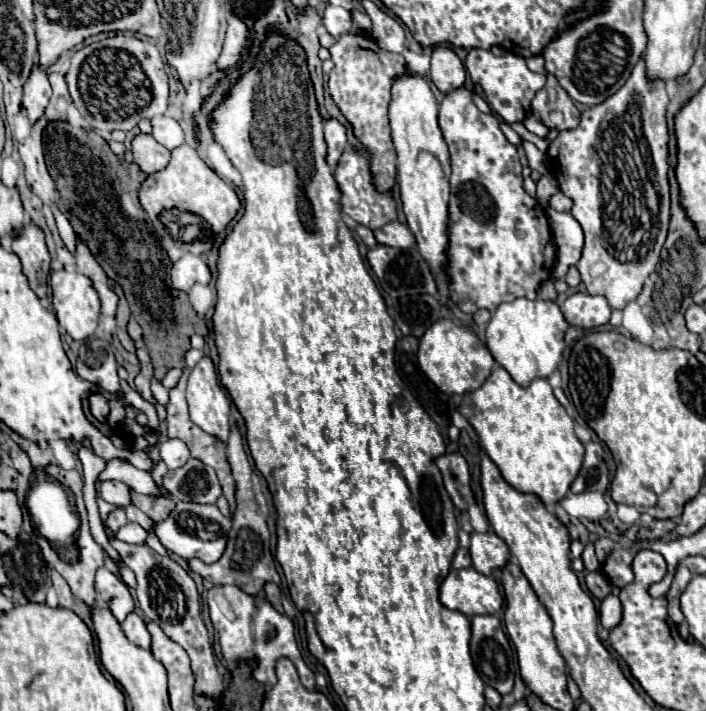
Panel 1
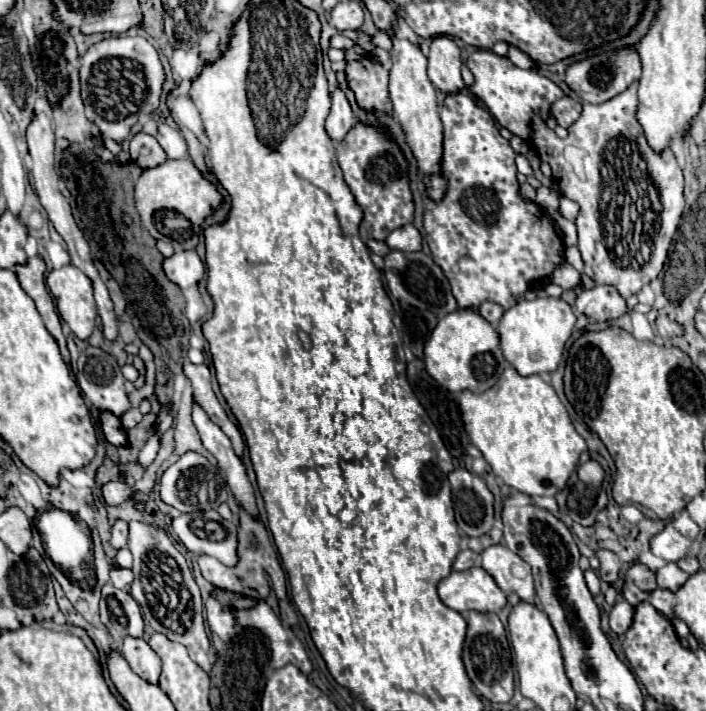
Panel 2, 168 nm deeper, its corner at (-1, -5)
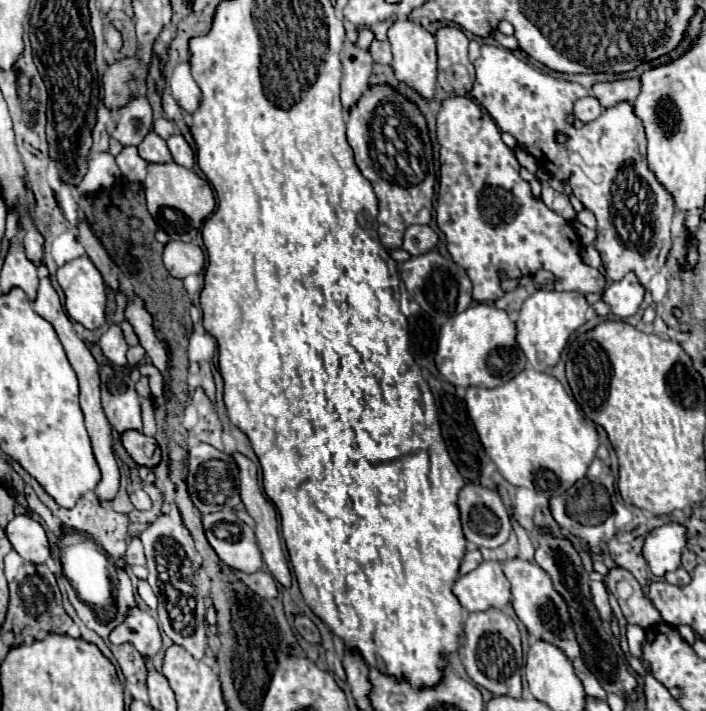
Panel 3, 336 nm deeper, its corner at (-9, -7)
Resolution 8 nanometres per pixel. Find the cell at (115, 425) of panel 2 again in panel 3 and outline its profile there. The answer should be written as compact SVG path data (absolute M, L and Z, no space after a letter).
M128 430L126 434L122 434L122 442L126 452L132 456L132 460L138 466L146 466L146 468L156 468L160 464L160 446L154 438L138 432L138 430Z

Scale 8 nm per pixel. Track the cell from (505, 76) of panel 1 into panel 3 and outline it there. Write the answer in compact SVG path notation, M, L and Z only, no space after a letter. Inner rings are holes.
M494 44L480 46L480 58L474 62L474 68L476 82L470 94L488 110L498 128L512 134L518 144L536 158L542 170L558 178L562 184L572 186L574 196L596 216L598 236L594 246L602 256L604 274L612 280L622 280L624 274L634 270L642 284L646 284L654 274L658 274L670 252L670 224L674 216L674 202L670 202L670 194L662 190L662 184L654 178L654 174L650 174L650 168L646 166L646 136L642 130L642 122L638 122L632 112L630 102L620 102L614 108L606 108L602 116L594 122L586 124L584 128L574 128L566 122L566 116L572 114L574 102L586 94L586 88L578 82L568 82L540 72L518 60L510 50ZM558 130L568 134L570 140L566 144L558 144L554 140L554 134Z

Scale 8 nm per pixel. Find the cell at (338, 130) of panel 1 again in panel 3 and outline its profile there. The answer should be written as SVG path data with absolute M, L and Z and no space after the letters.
M346 22L346 40L344 40L344 48L340 52L340 60L344 66L344 70L342 70L342 104L346 108L350 108L364 94L364 90L368 88L368 82L370 82L372 66L374 66L370 52L358 48L358 44L356 44L358 32L360 32L360 28Z

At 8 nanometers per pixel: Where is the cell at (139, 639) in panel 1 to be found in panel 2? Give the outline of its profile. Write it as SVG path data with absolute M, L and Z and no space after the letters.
M126 636L124 638L124 646L122 646L122 654L128 660L130 668L150 680L150 682L158 682L158 672L160 672L160 660L158 654L150 648L150 644L144 638L132 638Z

